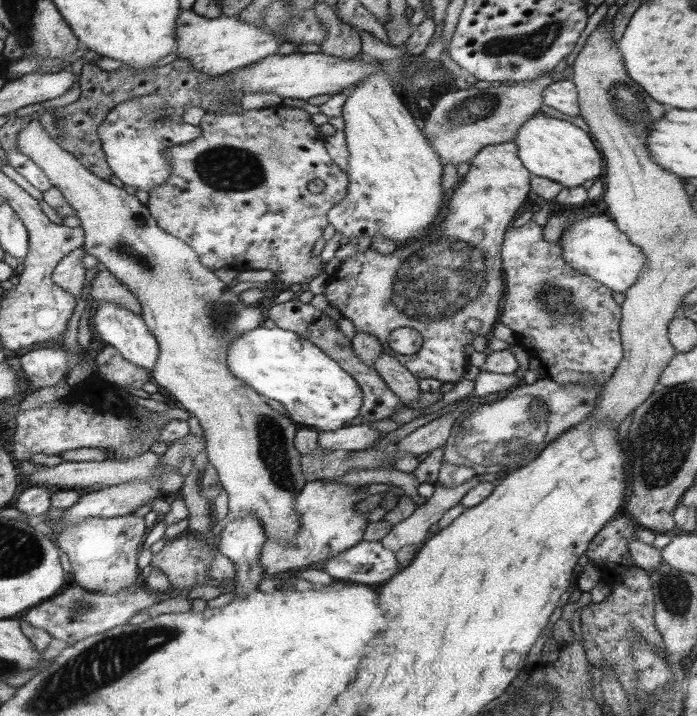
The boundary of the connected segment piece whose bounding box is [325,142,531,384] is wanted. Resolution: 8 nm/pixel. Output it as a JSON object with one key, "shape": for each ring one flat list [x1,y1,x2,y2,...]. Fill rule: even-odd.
{"shape":[[515,142,493,144,481,148,477,156,469,162,469,172,461,178,461,184,449,192,447,204,443,206,443,220,433,234,427,234,415,242,409,242,397,248,393,254,377,254,375,250,365,250,353,258,341,262,339,270,327,280,325,298,329,306,339,308,341,316,353,322,353,328,369,332,381,344,383,354,395,358,395,362,403,364,417,380,441,380,443,384,451,384,461,380,461,374,467,372,469,366,469,348,471,340,481,336,489,338,493,326,499,316,499,302,503,294,501,280,501,244,505,232,511,228,515,220,517,208,527,200,527,192,531,190,531,172,517,158],[469,320,479,322,477,330,471,332,465,328],[397,328,413,328,421,336,419,352,411,356,401,356,391,352,387,346,387,338]]}

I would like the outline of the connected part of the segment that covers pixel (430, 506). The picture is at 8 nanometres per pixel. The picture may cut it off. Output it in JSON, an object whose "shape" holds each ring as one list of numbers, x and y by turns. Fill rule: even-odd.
{"shape":[[473,476,471,480,459,484,459,486,453,486,453,488,447,488,447,486,441,486,441,484,433,484,435,490,433,490,433,496,423,502,421,506,415,508,415,512,411,516,407,516,405,520,397,522,389,534,385,534,381,538,381,544,393,552,401,550,403,546,407,544,415,544,415,546,421,546,427,538,429,538,429,532,427,528,431,524,435,524,449,508,457,506,461,502,461,498,471,492,471,488,479,486,483,480,479,480,479,476]]}

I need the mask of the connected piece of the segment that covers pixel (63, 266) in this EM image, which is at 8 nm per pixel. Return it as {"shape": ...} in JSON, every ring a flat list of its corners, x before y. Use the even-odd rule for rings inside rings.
{"shape":[[73,250,69,252,51,272,49,280,59,286,61,290,65,290,67,294,71,294,77,302,77,312,73,312,73,318,65,330,65,342,63,342,63,348,67,352,77,352,77,344,75,344,75,338,77,338,77,320,83,312,83,308,87,306,85,298,79,298,81,296,81,288,83,288,83,282,85,282,85,270,87,268,87,262,83,262,83,250]]}

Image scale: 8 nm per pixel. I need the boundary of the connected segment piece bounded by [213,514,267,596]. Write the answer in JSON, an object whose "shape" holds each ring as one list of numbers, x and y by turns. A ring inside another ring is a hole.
{"shape":[[245,514,227,522,219,534,219,542,213,546,221,556,235,564,237,576,233,578,237,596,247,596,261,580,263,568,257,564,263,544,267,542,261,520,253,514]]}

